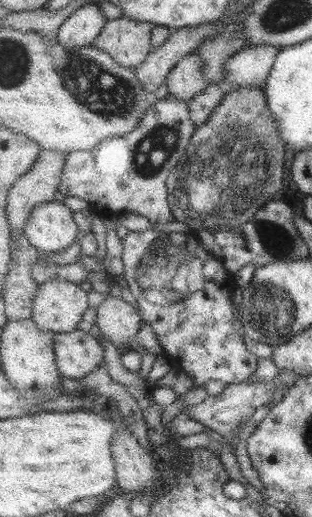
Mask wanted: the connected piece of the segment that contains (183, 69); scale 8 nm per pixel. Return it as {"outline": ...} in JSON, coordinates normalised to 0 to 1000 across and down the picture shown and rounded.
{"outline":[[[622,103],[583,112],[535,151],[542,186],[609,199],[644,176],[657,176],[670,161],[647,126],[647,114]]]}

